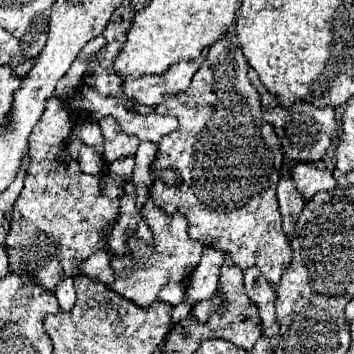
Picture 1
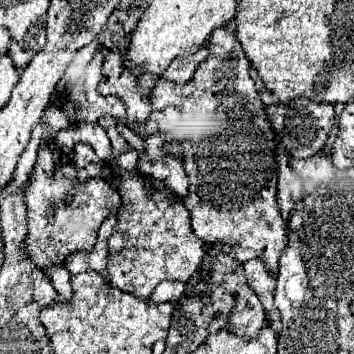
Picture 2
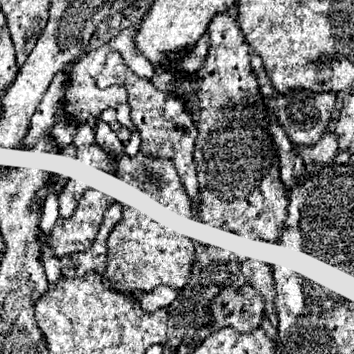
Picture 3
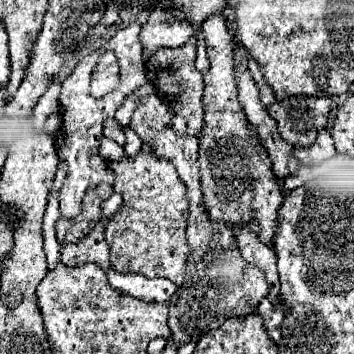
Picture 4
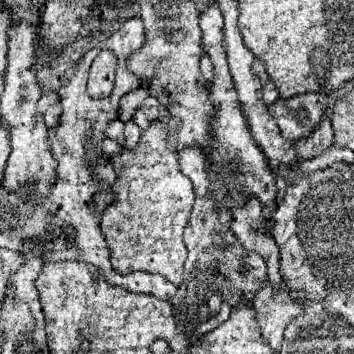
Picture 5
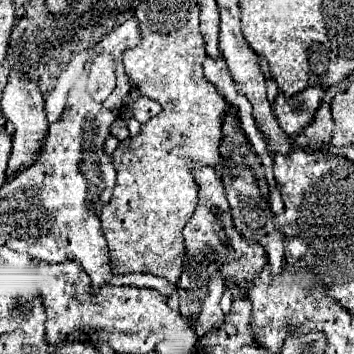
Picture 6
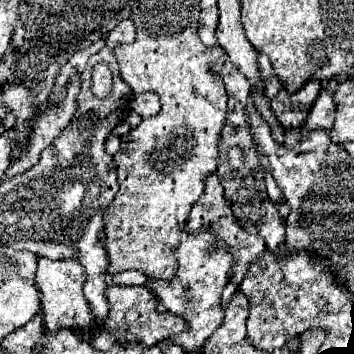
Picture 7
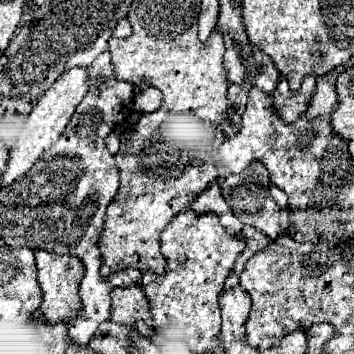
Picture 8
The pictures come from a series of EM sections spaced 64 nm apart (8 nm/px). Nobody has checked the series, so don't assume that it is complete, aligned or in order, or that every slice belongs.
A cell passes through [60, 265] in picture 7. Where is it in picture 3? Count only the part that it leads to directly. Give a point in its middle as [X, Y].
[91, 333]

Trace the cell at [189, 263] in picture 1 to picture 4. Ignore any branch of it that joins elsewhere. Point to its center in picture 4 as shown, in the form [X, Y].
[148, 236]

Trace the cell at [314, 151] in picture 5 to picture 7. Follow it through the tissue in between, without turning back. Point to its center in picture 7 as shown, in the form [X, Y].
[322, 116]

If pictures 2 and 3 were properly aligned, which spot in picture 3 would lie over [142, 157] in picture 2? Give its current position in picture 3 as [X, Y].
[145, 148]

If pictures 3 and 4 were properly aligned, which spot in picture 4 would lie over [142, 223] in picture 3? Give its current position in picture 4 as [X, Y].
[144, 216]

